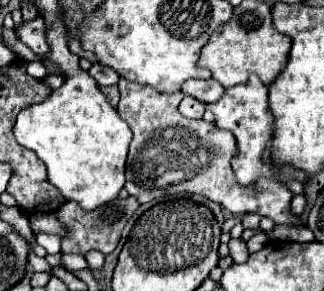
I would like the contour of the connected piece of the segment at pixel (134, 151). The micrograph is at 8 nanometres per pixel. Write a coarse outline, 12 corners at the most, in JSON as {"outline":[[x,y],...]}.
{"outline":[[119,81],[139,203],[201,195],[235,215],[301,225],[293,193],[237,187],[235,147],[185,119],[183,93]]}

